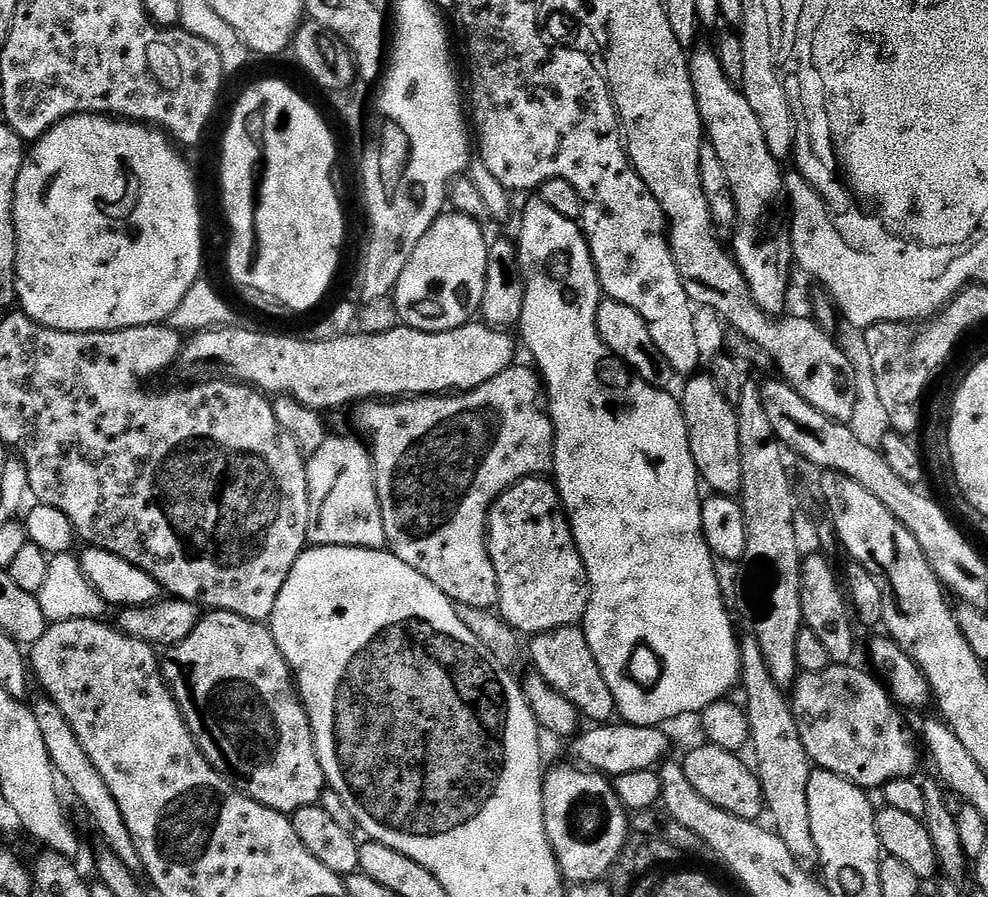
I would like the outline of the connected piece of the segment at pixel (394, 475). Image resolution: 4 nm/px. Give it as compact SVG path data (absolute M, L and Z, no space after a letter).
M519 366L507 368L505 372L498 374L498 378L490 378L490 382L482 382L482 386L472 388L469 392L443 396L366 400L357 403L354 408L357 428L355 431L366 441L376 469L376 490L386 526L387 547L395 556L402 558L406 566L414 566L414 570L418 570L422 578L430 578L430 582L434 582L434 586L438 586L438 590L442 590L442 594L446 594L449 600L456 604L486 609L491 609L496 604L498 578L494 574L494 562L488 557L488 511L491 510L492 503L510 485L525 480L527 476L540 476L552 472L552 447L556 444L556 435L552 433L552 419L549 418L542 403L542 381L531 367L528 368L519 368Z

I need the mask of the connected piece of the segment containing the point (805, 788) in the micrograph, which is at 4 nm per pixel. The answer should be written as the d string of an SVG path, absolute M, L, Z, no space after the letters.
M746 636L740 642L740 688L744 690L744 709L750 722L750 746L756 756L754 763L763 788L764 810L759 823L764 829L782 838L787 849L795 856L800 868L815 871L820 855L814 846L809 818L809 776L813 765L802 745L801 734L794 720L791 701L785 691L770 677L769 667L756 639Z

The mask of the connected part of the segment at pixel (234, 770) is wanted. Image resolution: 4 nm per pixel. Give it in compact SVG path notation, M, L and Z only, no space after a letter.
M205 611L182 642L163 653L160 675L172 689L172 697L182 701L184 721L200 753L216 773L232 783L233 788L254 802L285 814L311 804L319 805L326 781L314 746L312 723L292 670L282 650L278 650L278 642L274 642L267 623L247 620L233 612Z

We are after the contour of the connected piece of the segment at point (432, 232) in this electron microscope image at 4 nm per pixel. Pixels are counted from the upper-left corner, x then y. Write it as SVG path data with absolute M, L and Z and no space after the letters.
M442 214L408 252L402 278L396 280L394 289L396 309L407 327L445 332L461 328L479 313L482 290L486 290L489 241L484 240L478 224L468 216Z

